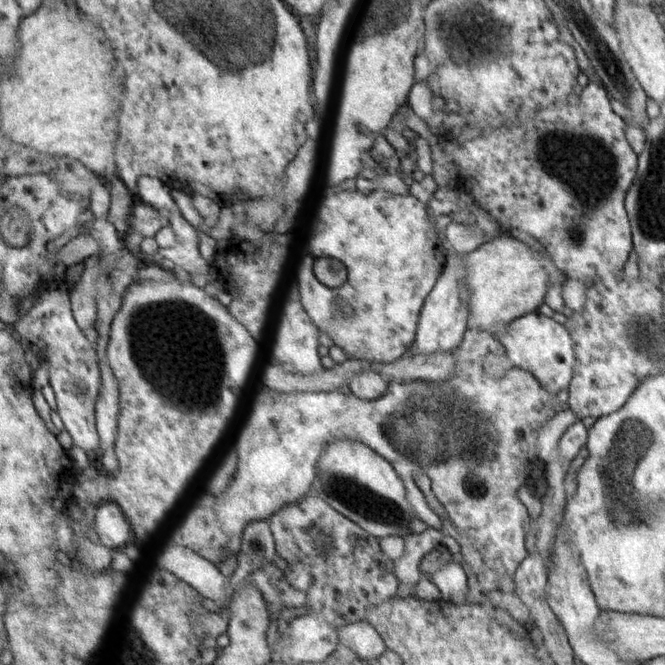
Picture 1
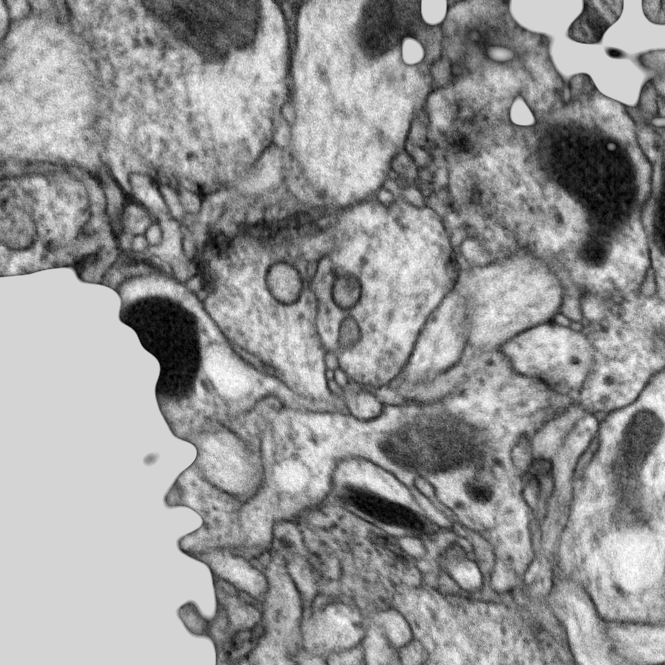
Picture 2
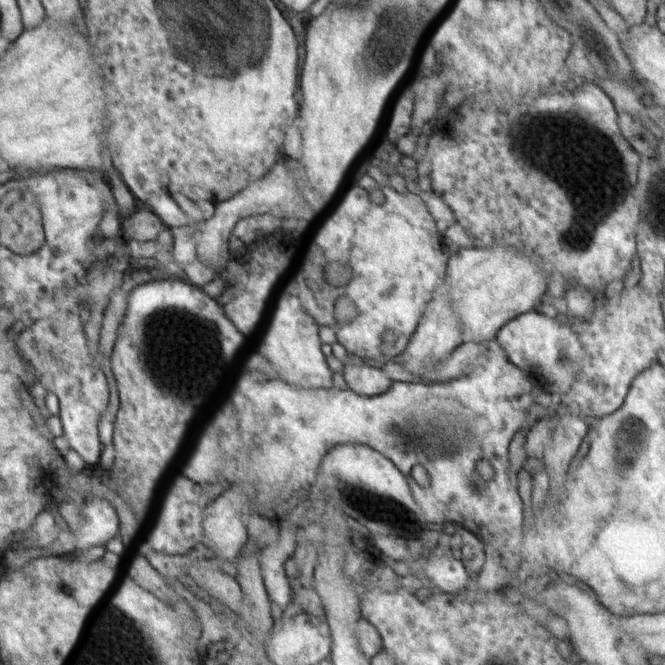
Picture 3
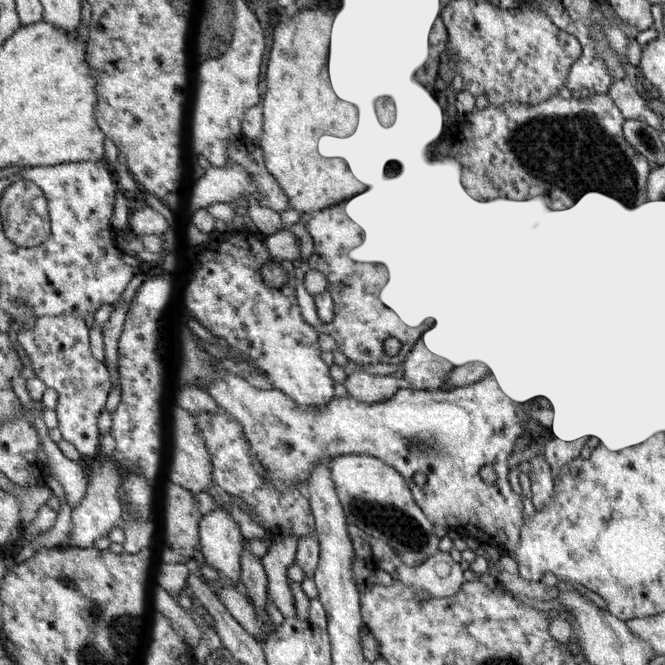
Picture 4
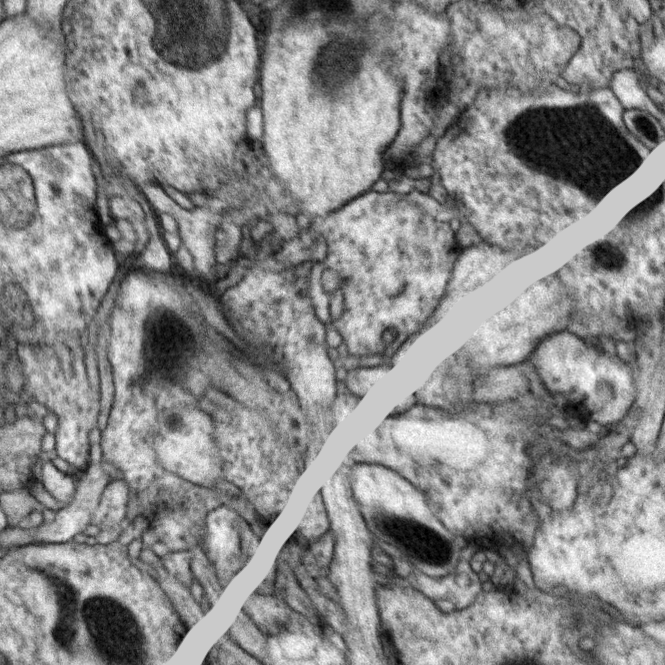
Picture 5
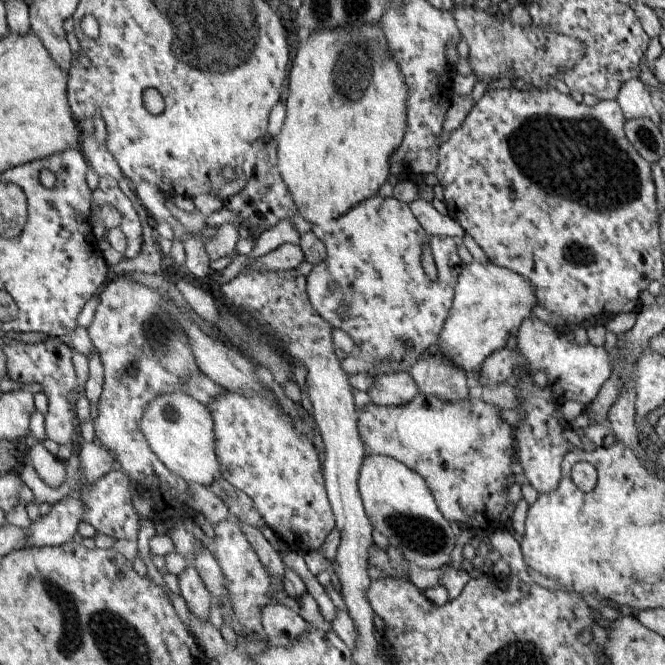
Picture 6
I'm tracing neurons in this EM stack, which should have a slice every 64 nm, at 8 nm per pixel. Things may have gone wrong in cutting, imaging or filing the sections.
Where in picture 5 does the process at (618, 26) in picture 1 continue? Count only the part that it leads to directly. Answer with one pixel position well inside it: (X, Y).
(664, 60)

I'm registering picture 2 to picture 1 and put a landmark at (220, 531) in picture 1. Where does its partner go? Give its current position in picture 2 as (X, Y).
(253, 532)

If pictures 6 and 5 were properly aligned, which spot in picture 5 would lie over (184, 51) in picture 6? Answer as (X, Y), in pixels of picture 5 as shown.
(164, 46)

